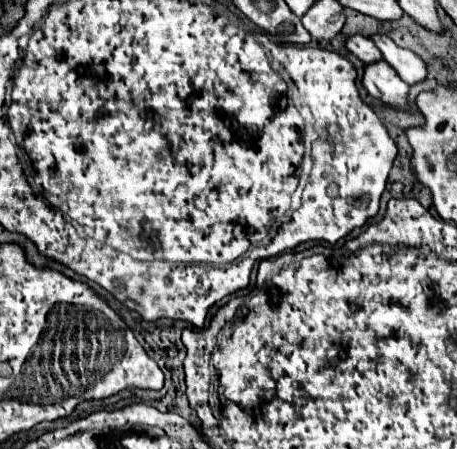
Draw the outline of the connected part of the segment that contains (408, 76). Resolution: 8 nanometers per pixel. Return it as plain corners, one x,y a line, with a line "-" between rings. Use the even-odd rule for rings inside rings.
374,34
372,36
374,44
380,48
384,60
398,72
398,76
414,86
418,82
424,82
426,76
428,76
428,70
426,70
426,64
422,62
422,58
418,58
412,50
404,50
400,46
396,46
388,36
384,34

